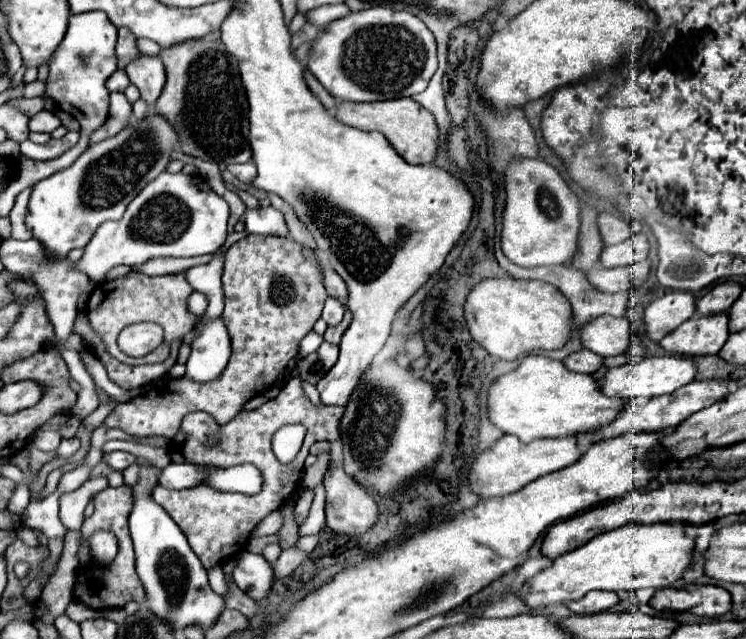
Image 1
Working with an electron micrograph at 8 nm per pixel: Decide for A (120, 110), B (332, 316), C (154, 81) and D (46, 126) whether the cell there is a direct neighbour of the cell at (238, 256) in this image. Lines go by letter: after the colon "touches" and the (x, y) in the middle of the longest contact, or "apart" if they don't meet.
A: apart
B: touches (323, 306)
C: apart
D: apart

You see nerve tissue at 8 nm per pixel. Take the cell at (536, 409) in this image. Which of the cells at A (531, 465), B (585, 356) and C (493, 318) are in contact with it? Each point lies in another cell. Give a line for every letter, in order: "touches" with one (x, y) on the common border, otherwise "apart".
A: touches (538, 439)
B: touches (573, 371)
C: touches (528, 354)

